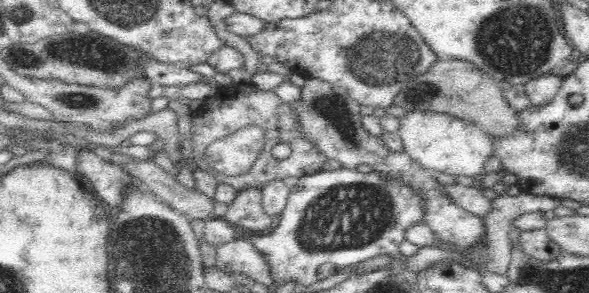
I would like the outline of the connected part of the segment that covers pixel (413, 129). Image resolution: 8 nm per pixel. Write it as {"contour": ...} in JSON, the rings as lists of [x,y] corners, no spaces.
{"contour":[[[414,110],[405,111],[399,117],[399,125],[397,129],[398,137],[403,141],[403,150],[414,161],[417,161],[423,168],[437,172],[444,172],[454,175],[466,175],[471,177],[479,177],[484,173],[483,164],[488,157],[493,155],[493,147],[491,144],[491,135],[484,132],[481,127],[460,119],[454,115],[445,114],[444,112],[435,112],[430,110]]]}

